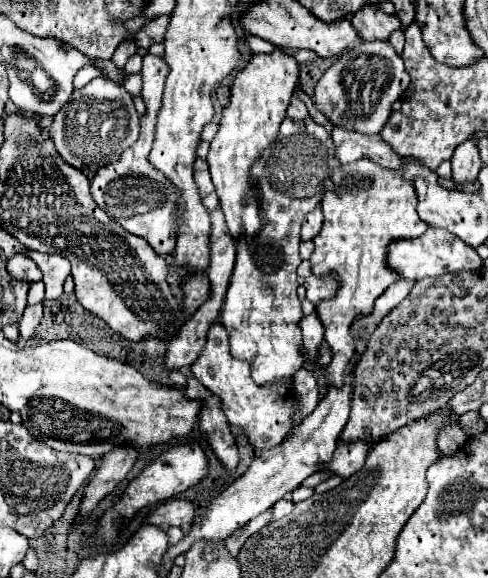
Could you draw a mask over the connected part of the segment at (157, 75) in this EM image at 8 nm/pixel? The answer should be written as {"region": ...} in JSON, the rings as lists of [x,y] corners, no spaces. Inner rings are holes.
{"region":[[[152,54],[144,56],[142,100],[146,104],[146,112],[140,116],[140,124],[142,124],[140,140],[134,146],[126,148],[126,152],[122,152],[118,162],[100,168],[90,182],[90,192],[92,192],[94,202],[100,208],[104,208],[108,212],[108,216],[112,220],[116,220],[124,230],[144,238],[154,248],[154,252],[158,252],[162,256],[170,256],[170,252],[174,252],[174,244],[176,244],[176,236],[170,236],[170,226],[176,226],[174,212],[178,208],[178,190],[174,188],[174,184],[170,184],[170,180],[166,180],[166,176],[162,176],[162,172],[152,168],[148,156],[150,156],[150,148],[154,142],[156,116],[158,116],[158,108],[160,108],[162,82],[164,82],[166,74],[168,74],[168,68],[166,68],[164,58],[158,58]]]}

